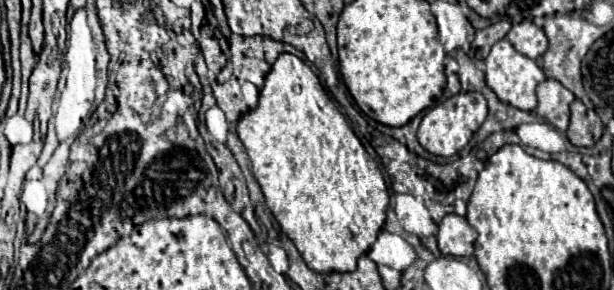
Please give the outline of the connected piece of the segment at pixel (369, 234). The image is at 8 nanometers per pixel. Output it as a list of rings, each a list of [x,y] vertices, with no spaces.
[[[278,56],[260,90],[258,106],[240,118],[238,136],[246,146],[254,178],[266,196],[268,208],[282,232],[296,244],[308,268],[316,272],[354,270],[358,256],[368,252],[384,226],[388,188],[378,164],[364,150],[346,118],[326,94],[318,76],[298,56]]]

